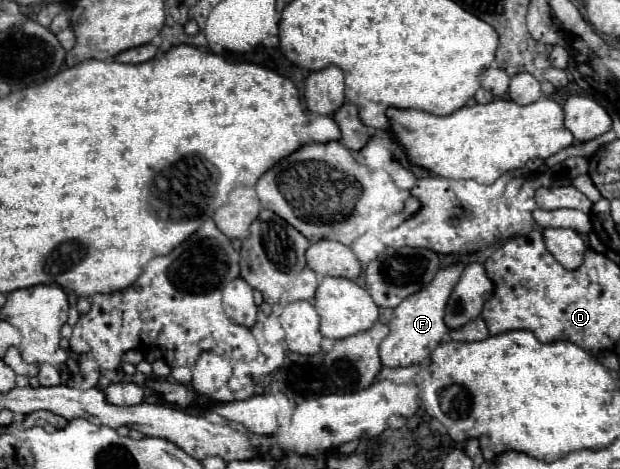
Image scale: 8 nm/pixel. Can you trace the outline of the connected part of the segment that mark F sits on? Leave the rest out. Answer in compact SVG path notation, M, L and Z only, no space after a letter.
M461 265L441 269L437 273L437 277L433 279L433 283L429 283L429 287L425 287L425 291L411 295L409 299L405 299L405 303L395 307L393 319L389 321L389 335L379 345L381 365L407 367L413 363L423 363L431 357L431 353L435 351L435 347L439 345L443 335L447 333L447 327L443 323L443 311L445 311L447 297L451 293L453 285L457 283L459 275L461 275Z

